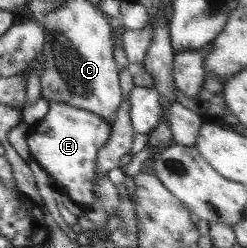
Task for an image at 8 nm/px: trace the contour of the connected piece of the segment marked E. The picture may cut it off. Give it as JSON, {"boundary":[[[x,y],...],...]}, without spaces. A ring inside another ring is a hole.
{"boundary":[[[49,102],[46,116],[36,122],[26,134],[26,143],[33,160],[54,179],[78,207],[95,207],[95,184],[97,183],[96,159],[99,149],[110,139],[112,124],[96,112],[74,107],[64,102]]]}

